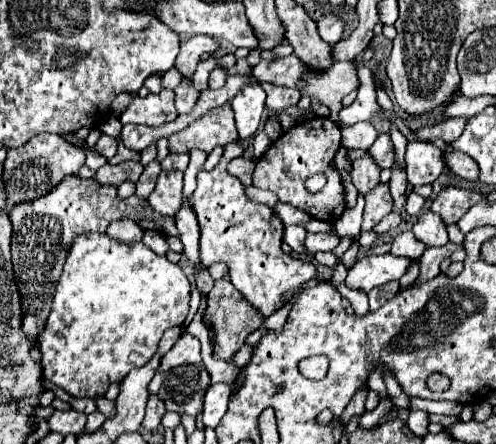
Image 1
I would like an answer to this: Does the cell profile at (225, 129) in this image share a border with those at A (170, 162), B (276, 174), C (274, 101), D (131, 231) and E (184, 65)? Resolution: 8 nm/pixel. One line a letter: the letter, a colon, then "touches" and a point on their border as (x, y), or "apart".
A: touches (178, 153)
B: apart
C: apart
D: apart
E: apart

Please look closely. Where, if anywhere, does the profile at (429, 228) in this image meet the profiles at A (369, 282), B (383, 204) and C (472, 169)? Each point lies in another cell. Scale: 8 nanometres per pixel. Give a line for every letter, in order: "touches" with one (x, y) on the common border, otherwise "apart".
A: apart
B: apart
C: apart

